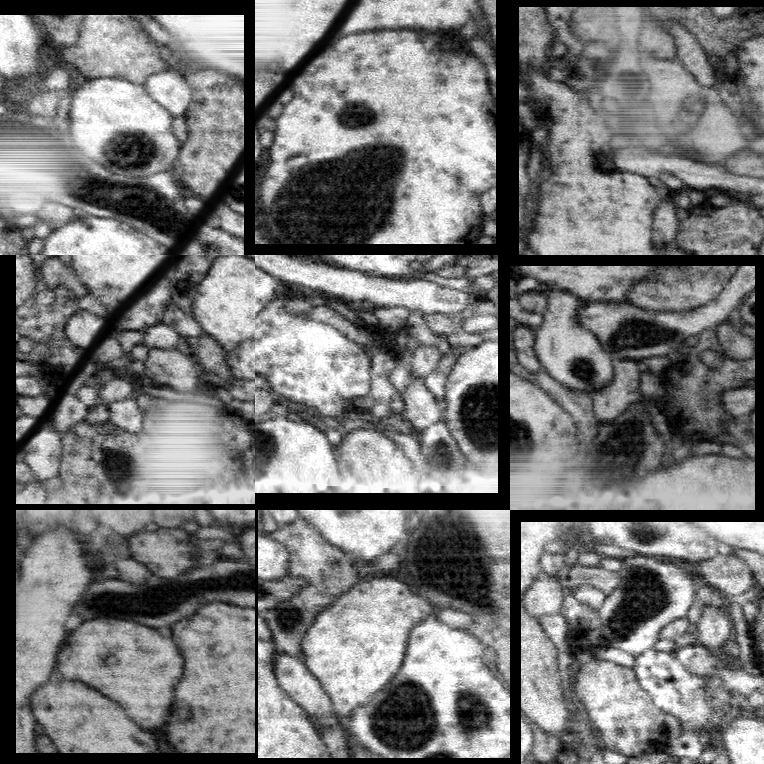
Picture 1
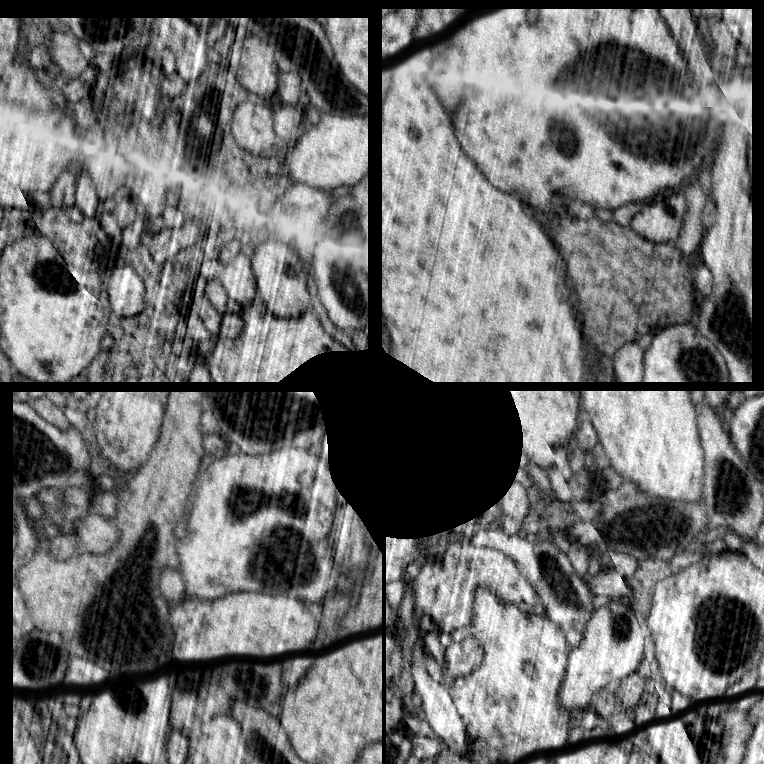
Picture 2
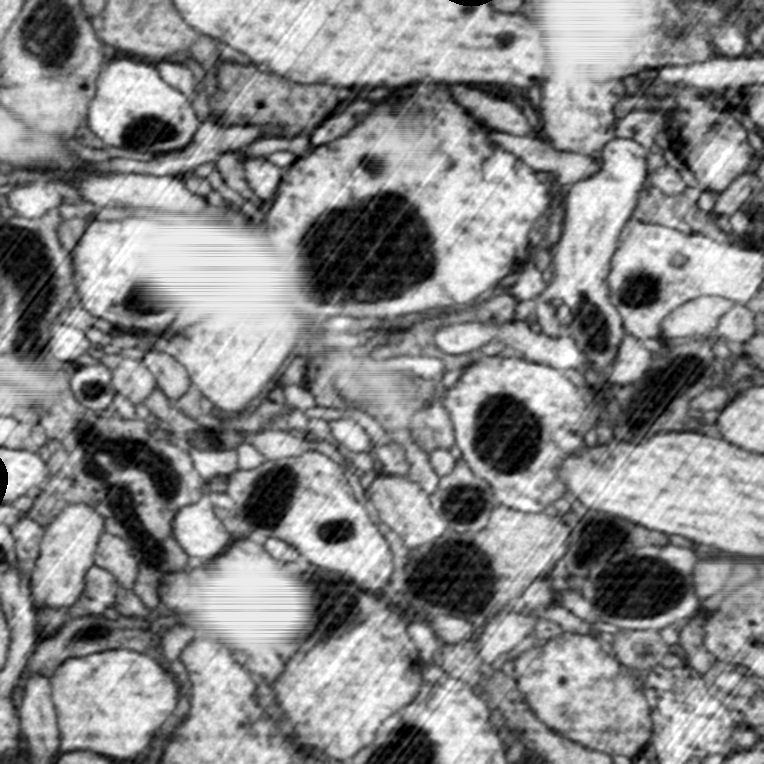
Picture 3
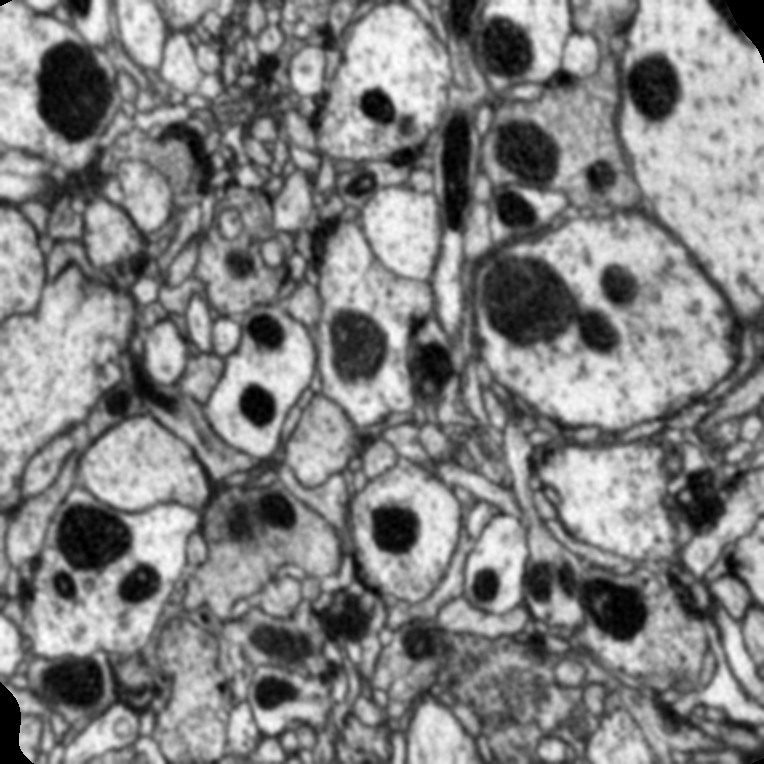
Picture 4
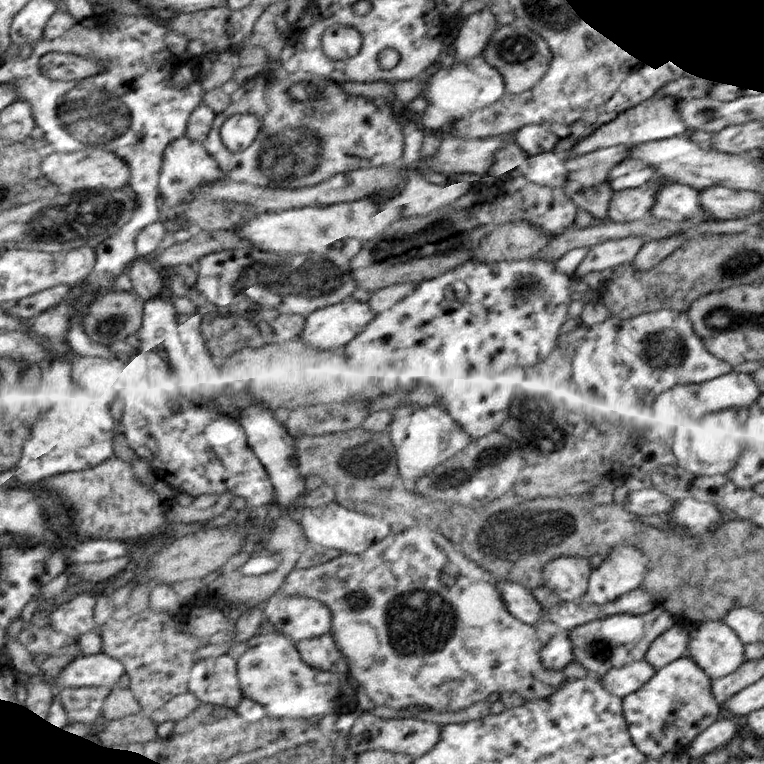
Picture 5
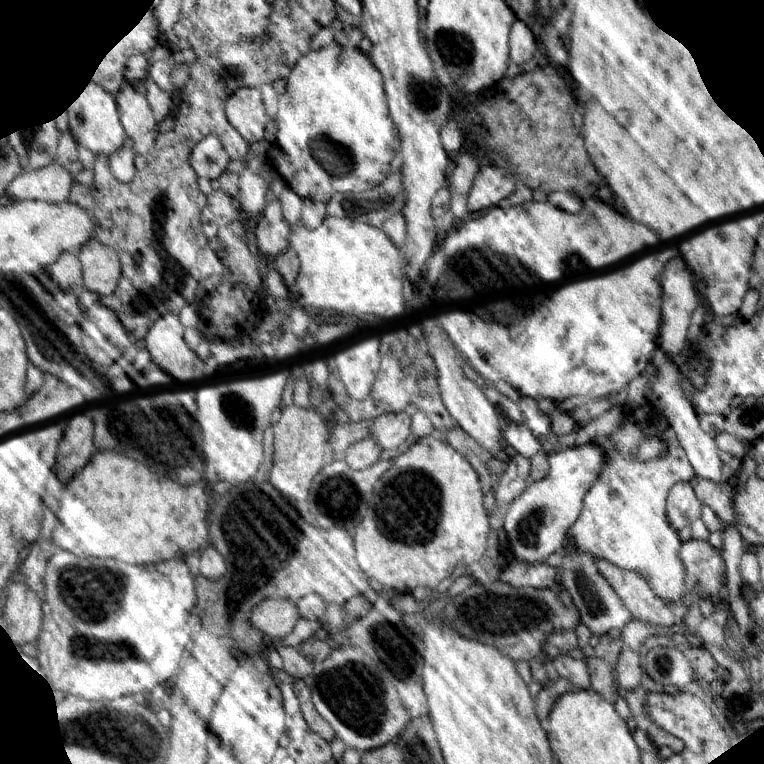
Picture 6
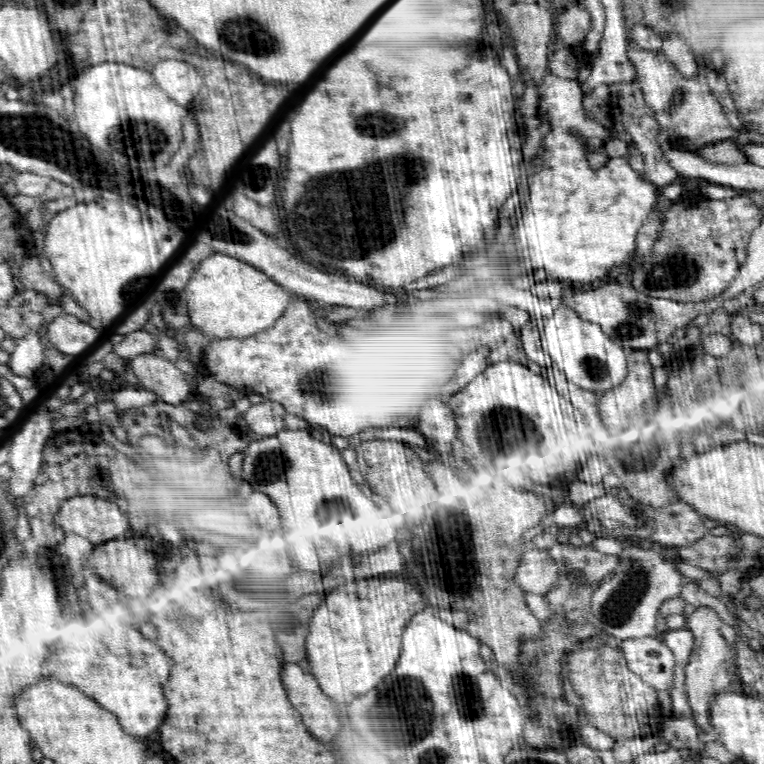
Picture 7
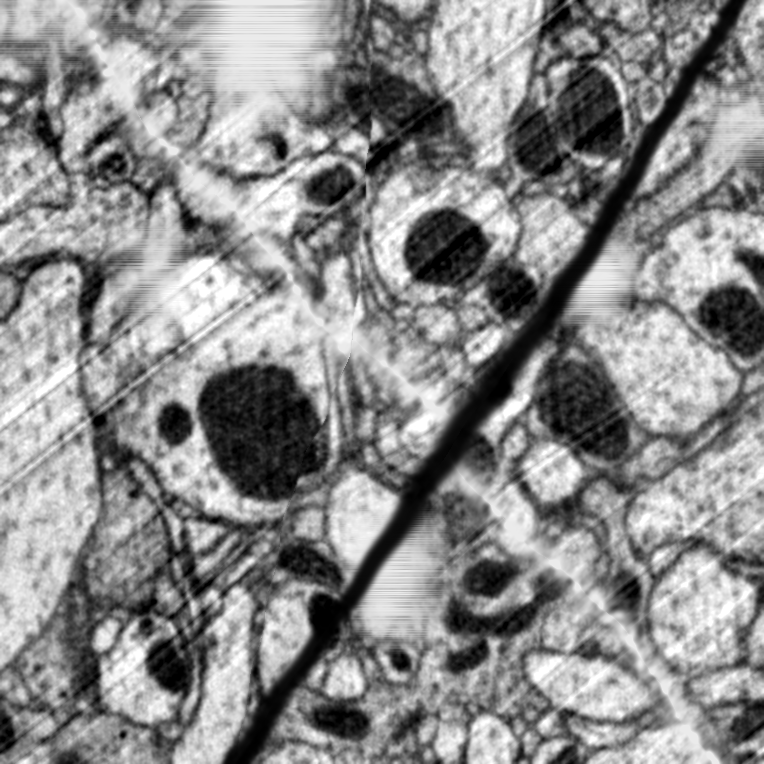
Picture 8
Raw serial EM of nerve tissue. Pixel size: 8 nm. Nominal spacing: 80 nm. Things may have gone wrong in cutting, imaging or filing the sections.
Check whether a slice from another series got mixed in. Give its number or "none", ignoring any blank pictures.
5

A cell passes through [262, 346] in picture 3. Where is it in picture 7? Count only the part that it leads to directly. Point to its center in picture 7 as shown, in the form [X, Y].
[227, 296]

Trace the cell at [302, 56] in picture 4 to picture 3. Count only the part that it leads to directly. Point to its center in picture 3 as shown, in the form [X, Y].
[68, 343]

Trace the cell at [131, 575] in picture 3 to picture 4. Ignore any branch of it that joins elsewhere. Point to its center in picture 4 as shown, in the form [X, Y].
[149, 203]

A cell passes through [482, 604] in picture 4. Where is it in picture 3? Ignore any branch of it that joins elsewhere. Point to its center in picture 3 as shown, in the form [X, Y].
[598, 209]

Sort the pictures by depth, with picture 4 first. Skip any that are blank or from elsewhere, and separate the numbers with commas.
4, 7, 1, 2, 6, 8, 3

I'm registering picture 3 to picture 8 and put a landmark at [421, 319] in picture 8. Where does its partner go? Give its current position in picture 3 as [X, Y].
[442, 403]

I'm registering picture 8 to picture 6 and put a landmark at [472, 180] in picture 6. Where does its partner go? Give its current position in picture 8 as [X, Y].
[211, 548]

